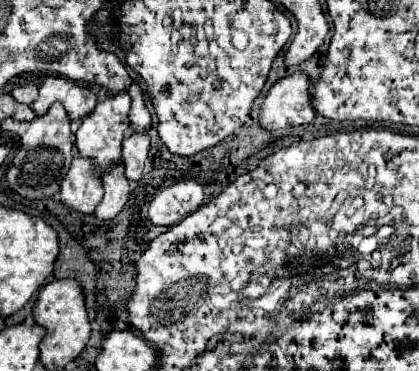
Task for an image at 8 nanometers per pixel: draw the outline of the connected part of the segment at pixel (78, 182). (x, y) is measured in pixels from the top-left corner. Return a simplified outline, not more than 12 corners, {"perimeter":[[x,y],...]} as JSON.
{"perimeter":[[74,157],[60,201],[92,215],[102,201],[94,165]]}

